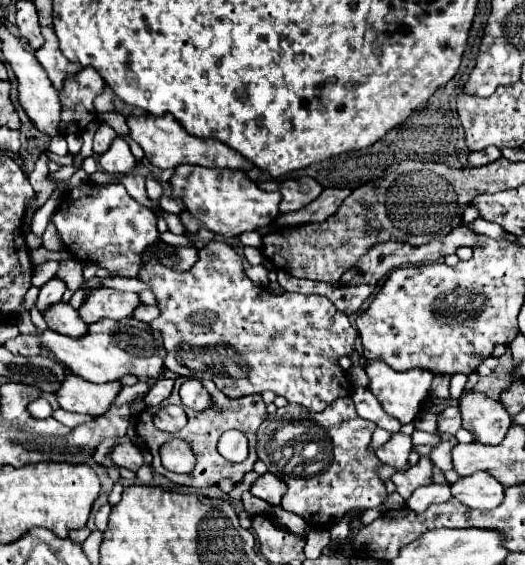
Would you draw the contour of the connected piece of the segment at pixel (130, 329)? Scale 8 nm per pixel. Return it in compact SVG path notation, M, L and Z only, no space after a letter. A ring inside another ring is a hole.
M22 314L18 318L18 328L20 334L26 336L38 336L40 348L48 350L54 360L58 360L64 368L70 372L78 374L80 378L88 382L110 382L110 380L120 380L126 374L134 376L148 376L156 378L164 370L164 348L162 348L162 336L154 332L148 324L136 320L136 318L126 318L126 320L100 320L98 324L90 324L86 336L82 338L70 338L70 336L60 336L52 330L38 330L30 314Z

